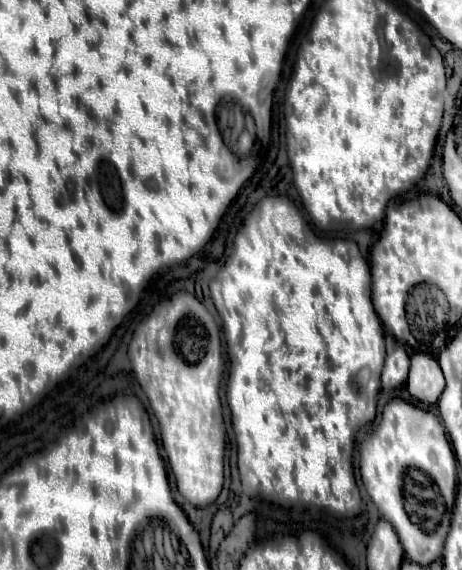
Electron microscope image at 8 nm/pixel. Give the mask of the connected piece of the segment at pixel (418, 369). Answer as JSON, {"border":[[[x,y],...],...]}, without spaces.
{"border":[[[415,351],[411,355],[411,371],[407,379],[407,389],[417,401],[425,405],[437,403],[439,395],[445,389],[445,375],[441,371],[439,361],[433,355],[421,353],[421,351]]]}

